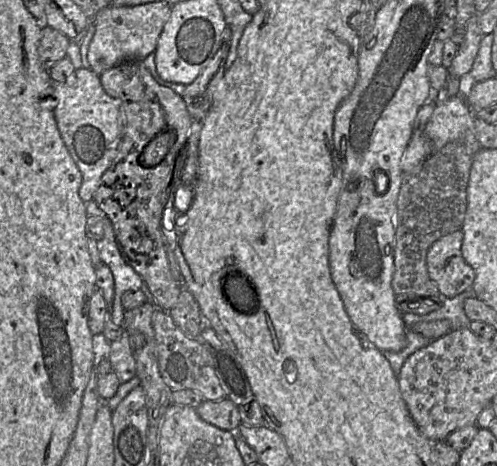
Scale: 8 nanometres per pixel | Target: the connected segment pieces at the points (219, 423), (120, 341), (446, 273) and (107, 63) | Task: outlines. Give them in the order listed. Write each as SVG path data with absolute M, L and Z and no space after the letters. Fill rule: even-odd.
M227 398L205 400L196 411L202 420L224 431L237 432L241 425L239 407Z
M124 330L122 335L109 345L105 356L116 373L120 384L136 376L135 355L131 348L131 336L127 330Z
M463 231L444 235L429 248L426 256L430 278L446 298L471 288L475 273L461 253Z
M155 1L137 6L109 5L101 9L93 19L95 32L88 49L91 70L100 76L122 62L143 61L156 51L158 39L171 13L169 1Z

